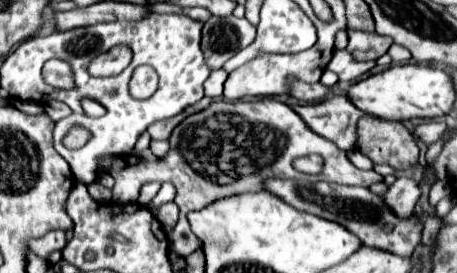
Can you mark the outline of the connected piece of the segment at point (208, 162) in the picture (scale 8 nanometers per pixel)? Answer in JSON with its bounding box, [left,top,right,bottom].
[110,99,382,253]

